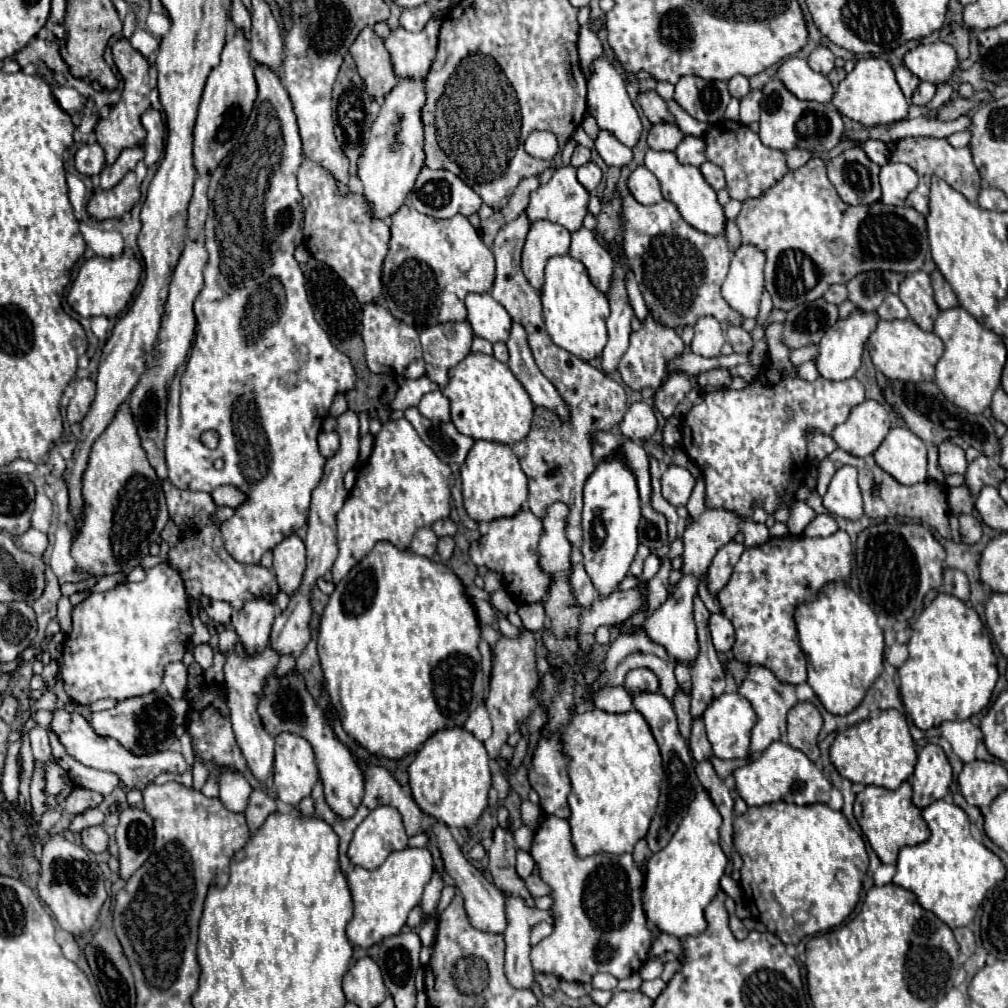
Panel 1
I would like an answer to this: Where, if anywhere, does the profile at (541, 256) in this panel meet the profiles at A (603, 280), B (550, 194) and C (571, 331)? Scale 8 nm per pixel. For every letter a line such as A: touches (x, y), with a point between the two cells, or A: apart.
A: touches (570, 243)
B: touches (553, 222)
C: touches (545, 267)

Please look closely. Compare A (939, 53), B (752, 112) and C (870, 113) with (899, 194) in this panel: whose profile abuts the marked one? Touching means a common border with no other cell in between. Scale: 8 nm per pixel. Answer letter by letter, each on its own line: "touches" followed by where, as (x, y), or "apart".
A: apart
B: apart
C: apart

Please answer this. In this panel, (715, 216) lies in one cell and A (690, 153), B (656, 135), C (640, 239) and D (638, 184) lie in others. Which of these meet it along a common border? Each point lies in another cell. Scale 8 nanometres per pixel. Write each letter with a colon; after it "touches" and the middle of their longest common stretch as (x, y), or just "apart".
A: touches (684, 163)
B: touches (661, 150)
C: touches (688, 222)
D: touches (657, 180)

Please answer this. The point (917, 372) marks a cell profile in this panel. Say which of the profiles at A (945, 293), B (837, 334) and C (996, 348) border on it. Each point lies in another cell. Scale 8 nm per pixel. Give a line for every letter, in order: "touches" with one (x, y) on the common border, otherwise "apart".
A: apart
B: touches (871, 331)
C: touches (941, 355)

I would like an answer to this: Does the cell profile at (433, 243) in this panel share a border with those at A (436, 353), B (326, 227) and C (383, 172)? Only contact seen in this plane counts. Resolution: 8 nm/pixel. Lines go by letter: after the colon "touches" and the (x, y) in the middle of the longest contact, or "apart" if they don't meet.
A: touches (442, 322)
B: touches (383, 263)
C: touches (397, 210)

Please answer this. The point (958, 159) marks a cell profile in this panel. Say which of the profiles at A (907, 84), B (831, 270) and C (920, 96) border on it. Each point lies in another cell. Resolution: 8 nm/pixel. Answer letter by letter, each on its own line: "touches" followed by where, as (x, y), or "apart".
A: apart
B: touches (915, 210)
C: apart

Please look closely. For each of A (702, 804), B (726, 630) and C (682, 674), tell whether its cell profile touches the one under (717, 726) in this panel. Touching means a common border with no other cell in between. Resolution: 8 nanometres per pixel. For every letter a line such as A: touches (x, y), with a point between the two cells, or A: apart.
A: apart
B: apart
C: apart

